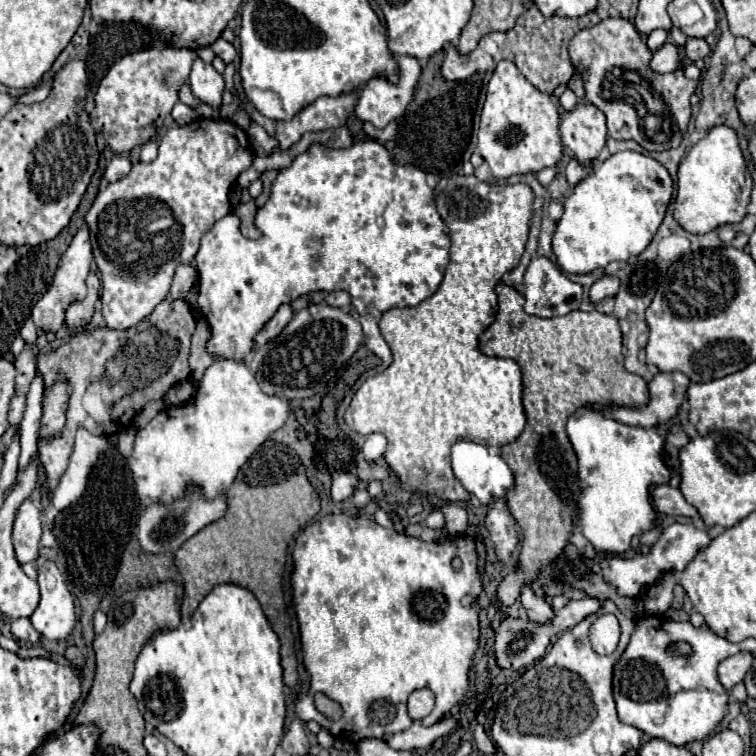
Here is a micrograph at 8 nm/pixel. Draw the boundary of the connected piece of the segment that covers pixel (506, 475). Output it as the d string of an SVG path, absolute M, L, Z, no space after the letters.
M462 440L462 442L454 444L454 448L452 448L452 470L454 470L454 476L460 480L460 484L470 494L474 494L484 506L490 500L504 498L506 492L514 486L514 474L508 468L508 464L502 460L502 456L496 452L490 452L488 446L482 446L482 444L470 442L470 440Z

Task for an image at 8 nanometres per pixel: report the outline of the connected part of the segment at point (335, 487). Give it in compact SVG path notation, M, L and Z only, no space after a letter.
M342 471L333 475L332 486L330 486L330 496L334 502L342 502L346 498L352 496L354 488L358 484L356 474L348 474L347 471Z

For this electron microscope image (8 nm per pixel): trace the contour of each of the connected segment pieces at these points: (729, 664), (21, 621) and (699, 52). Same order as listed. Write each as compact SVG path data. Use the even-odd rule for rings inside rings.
M738 652L734 656L728 656L728 660L722 660L718 666L718 680L724 684L726 690L730 690L734 684L742 682L748 668L752 666L752 654L748 652Z
M18 618L10 624L10 632L16 640L22 640L22 642L30 642L30 644L36 644L40 640L40 634L32 628L30 620L28 618Z
M686 38L684 52L692 62L696 62L696 60L706 58L710 54L710 46L708 46L708 42L704 38Z

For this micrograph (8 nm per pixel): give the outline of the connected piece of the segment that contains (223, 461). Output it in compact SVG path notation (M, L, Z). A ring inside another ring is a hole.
M214 360L204 372L204 378L198 382L196 394L188 404L162 410L154 420L138 430L132 454L128 456L128 466L134 476L140 504L172 504L172 500L186 496L190 486L198 486L204 500L214 500L230 488L242 464L252 456L252 452L266 440L270 432L278 430L286 422L286 418L288 400L264 394L244 362Z

